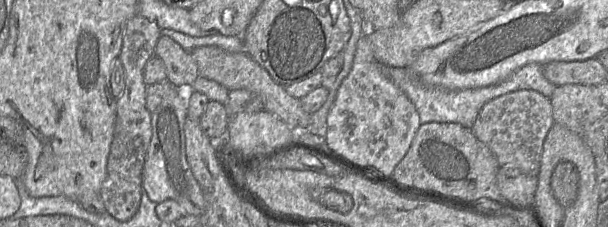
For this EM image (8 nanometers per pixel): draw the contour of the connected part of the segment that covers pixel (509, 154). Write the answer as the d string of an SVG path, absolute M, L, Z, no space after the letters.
M523 89L485 103L470 129L491 150L501 167L515 167L527 175L538 176L543 142L554 123L550 97Z

